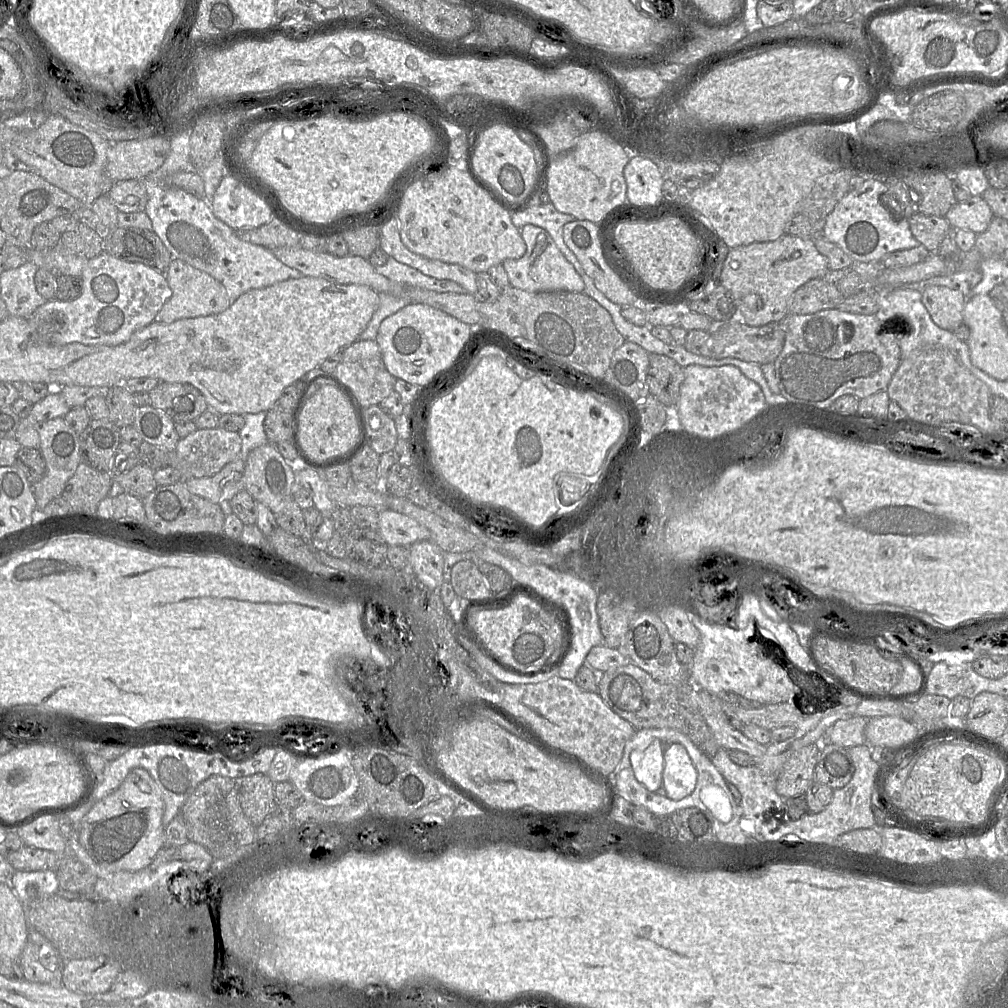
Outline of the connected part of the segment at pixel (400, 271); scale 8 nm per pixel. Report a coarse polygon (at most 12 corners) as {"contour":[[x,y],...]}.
{"contour":[[388,257],[377,273],[405,287],[469,294],[454,281],[424,275]]}

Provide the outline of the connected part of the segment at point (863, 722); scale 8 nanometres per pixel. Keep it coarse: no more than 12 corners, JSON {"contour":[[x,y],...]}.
{"contour":[[871,718],[836,721],[822,742],[844,748],[865,743]]}

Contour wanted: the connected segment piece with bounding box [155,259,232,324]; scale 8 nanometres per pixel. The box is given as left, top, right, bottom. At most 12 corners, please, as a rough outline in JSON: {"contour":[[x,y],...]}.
{"contour":[[180,259],[166,279],[172,296],[157,314],[169,324],[232,304],[219,281]]}

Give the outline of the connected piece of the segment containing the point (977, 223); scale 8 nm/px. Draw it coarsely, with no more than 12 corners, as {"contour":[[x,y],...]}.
{"contour":[[981,196],[957,202],[945,215],[953,229],[977,235],[993,211]]}

